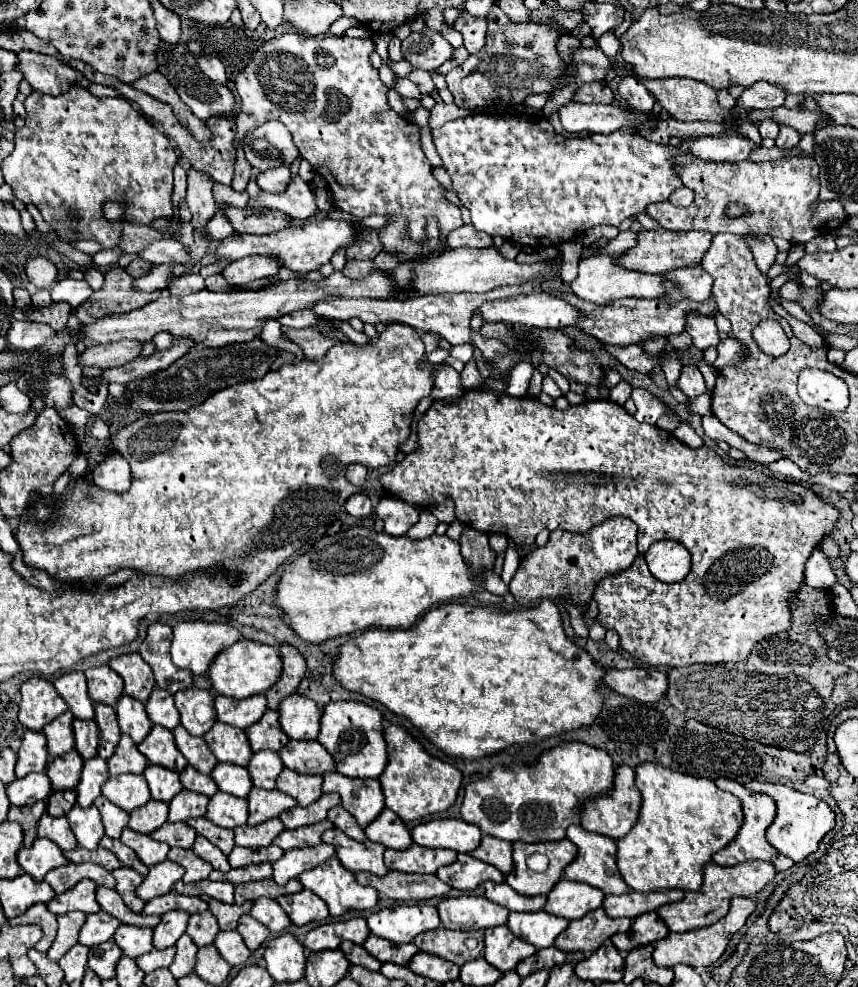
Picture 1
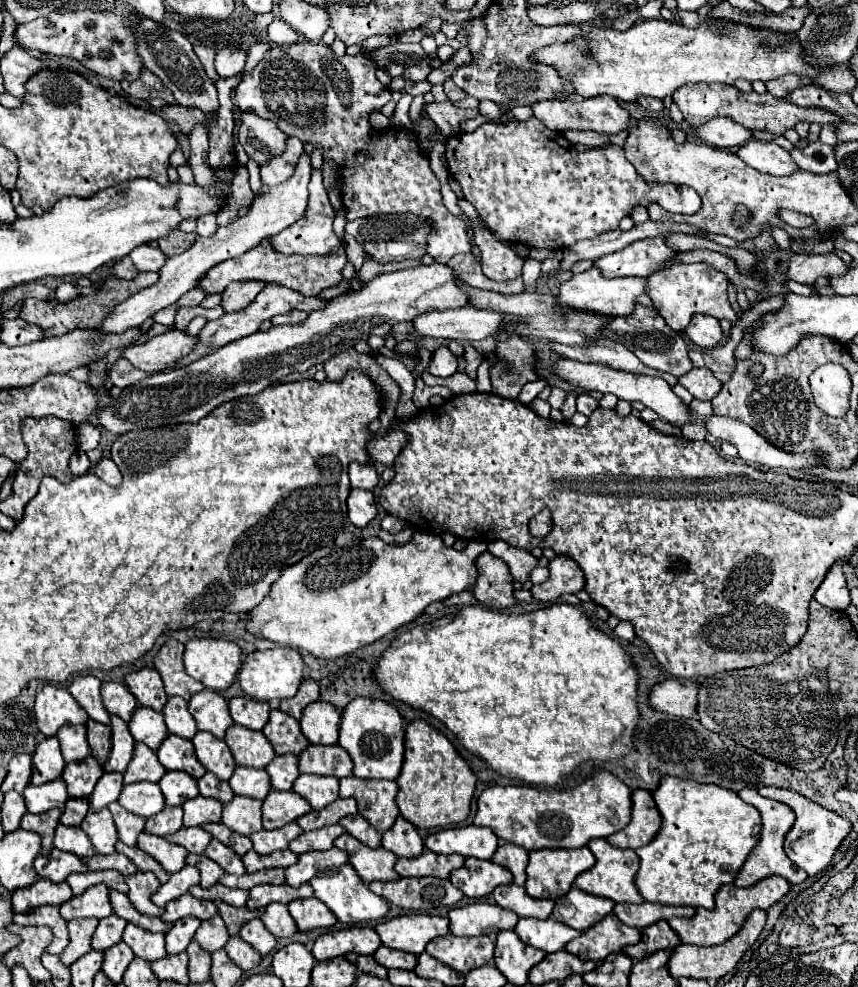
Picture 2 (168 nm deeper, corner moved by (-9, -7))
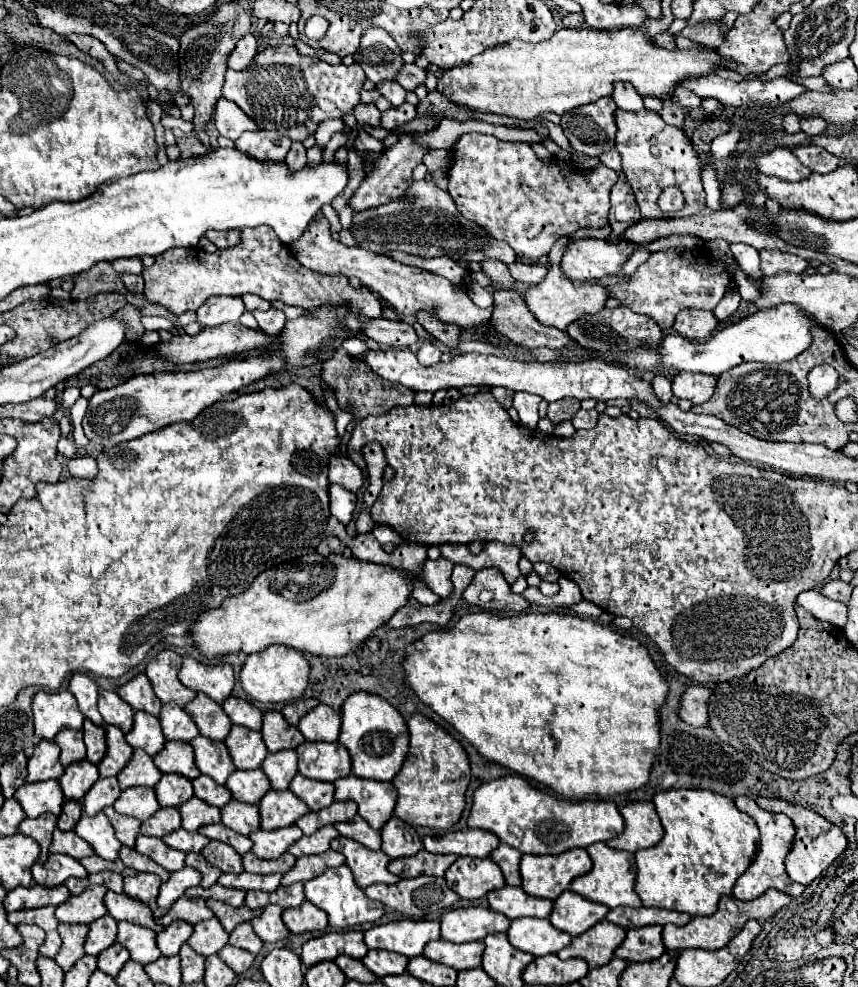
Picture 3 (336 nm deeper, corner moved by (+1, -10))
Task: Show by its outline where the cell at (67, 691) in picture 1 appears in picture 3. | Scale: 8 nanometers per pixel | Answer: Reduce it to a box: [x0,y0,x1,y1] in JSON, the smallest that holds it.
[68,674,104,726]

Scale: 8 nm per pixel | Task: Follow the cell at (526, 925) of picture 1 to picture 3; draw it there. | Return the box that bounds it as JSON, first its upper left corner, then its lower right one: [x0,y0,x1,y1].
[506,918,572,956]

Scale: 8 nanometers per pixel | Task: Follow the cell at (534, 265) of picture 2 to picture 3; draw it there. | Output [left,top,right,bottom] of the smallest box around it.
[490,290,574,348]

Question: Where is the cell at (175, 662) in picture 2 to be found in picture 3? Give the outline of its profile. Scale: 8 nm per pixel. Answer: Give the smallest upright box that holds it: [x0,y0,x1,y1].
[146,650,196,708]

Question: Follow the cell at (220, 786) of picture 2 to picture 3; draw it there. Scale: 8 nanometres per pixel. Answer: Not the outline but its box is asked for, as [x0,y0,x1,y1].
[192,776,232,808]

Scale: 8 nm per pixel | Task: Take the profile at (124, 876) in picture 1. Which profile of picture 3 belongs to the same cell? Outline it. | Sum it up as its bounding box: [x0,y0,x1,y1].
[124,874,164,920]

